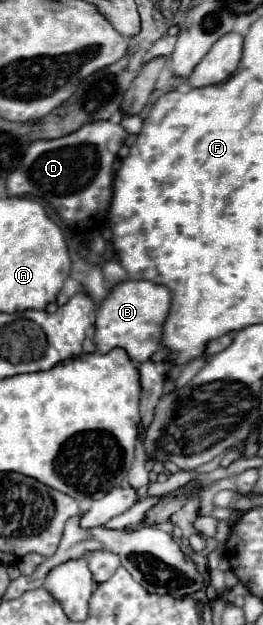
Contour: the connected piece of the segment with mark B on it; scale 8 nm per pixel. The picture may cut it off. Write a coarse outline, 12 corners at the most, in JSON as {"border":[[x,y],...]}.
{"border":[[119,282],[95,320],[99,352],[145,362],[161,346],[165,286]]}

